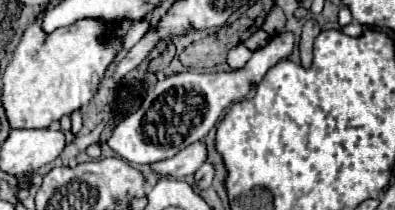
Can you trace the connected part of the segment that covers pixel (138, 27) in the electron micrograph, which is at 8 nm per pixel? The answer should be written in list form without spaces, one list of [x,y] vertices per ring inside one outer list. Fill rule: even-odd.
[[[142,20],[132,26],[128,34],[126,35],[126,38],[124,39],[122,50],[118,53],[118,56],[116,56],[114,62],[112,62],[112,64],[110,64],[110,66],[108,67],[108,70],[105,73],[105,80],[112,75],[117,65],[120,63],[120,60],[122,60],[122,58],[126,56],[130,49],[141,40],[141,38],[148,30],[149,26],[150,24],[148,20]]]

